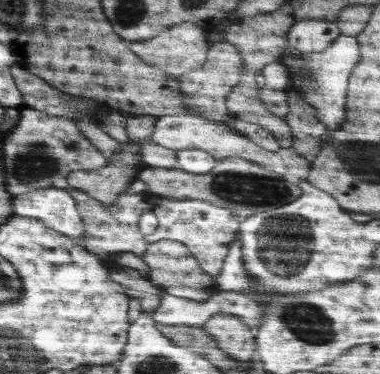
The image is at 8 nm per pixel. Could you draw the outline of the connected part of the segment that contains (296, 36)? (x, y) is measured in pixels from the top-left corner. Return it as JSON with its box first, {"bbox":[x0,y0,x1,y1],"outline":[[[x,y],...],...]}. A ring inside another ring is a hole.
{"bbox":[287,20,341,52],"outline":[[[295,20],[287,32],[287,44],[300,52],[322,52],[341,35],[335,21]]]}

